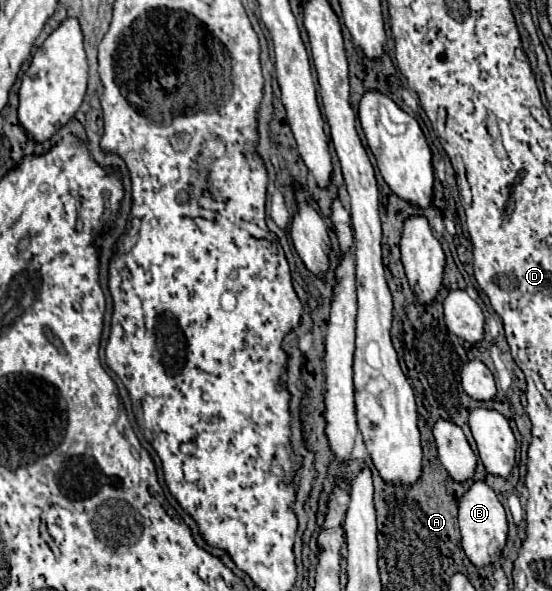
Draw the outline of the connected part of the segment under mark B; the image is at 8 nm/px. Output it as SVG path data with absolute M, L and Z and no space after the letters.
M473 482L467 494L459 500L459 528L461 528L463 550L473 566L485 568L501 556L509 532L505 508L485 482Z

